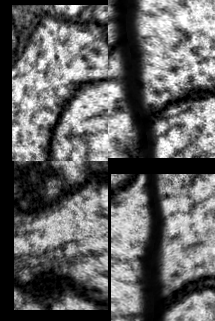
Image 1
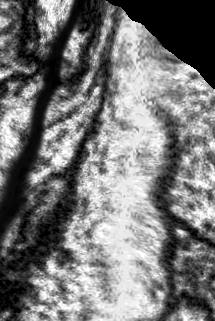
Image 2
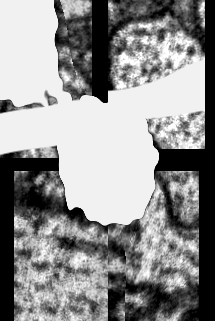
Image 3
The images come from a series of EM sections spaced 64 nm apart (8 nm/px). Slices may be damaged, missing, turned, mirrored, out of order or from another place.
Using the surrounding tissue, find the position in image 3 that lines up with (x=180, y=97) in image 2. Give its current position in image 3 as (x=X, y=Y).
(x=179, y=191)

